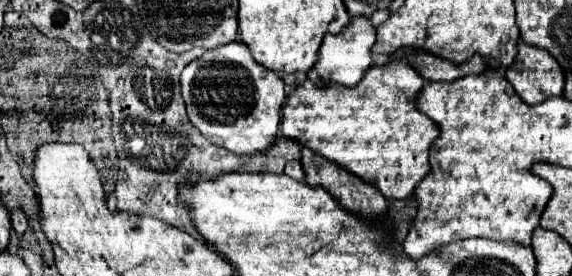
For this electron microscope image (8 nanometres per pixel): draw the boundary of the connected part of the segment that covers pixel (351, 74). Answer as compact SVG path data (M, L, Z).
M351 18L351 24L339 34L327 34L319 48L319 58L315 66L307 72L307 78L317 84L343 84L343 86L357 86L365 76L367 68L373 64L373 48L375 46L375 28L369 18Z

